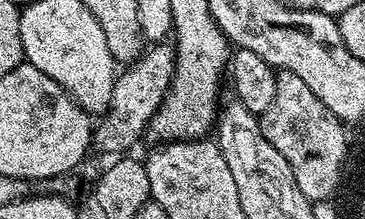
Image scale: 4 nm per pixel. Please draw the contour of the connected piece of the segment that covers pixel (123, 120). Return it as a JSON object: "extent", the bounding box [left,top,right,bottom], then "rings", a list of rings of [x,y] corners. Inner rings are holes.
{"extent":[92,43,176,155],"rings":[[[152,43],[141,52],[140,56],[128,69],[119,74],[114,83],[114,91],[110,95],[108,108],[95,122],[92,144],[104,153],[124,155],[139,137],[145,136],[147,127],[152,122],[153,115],[163,103],[164,96],[172,88],[172,76],[176,70],[176,51],[168,43]]]}

